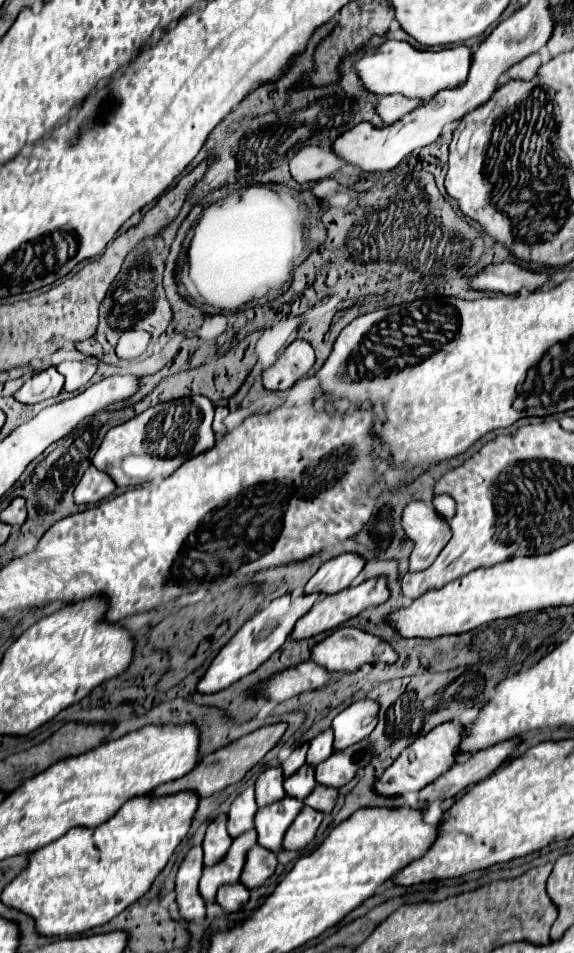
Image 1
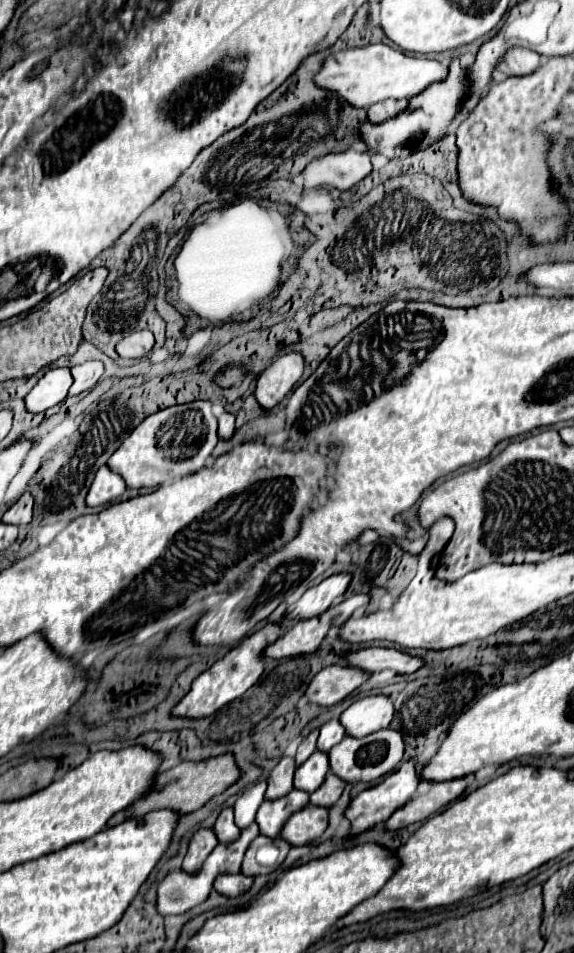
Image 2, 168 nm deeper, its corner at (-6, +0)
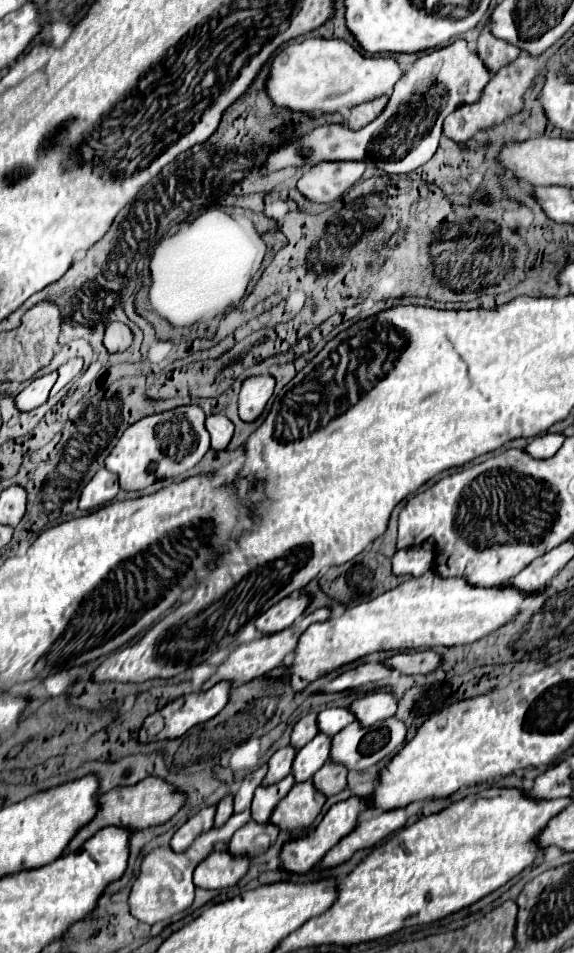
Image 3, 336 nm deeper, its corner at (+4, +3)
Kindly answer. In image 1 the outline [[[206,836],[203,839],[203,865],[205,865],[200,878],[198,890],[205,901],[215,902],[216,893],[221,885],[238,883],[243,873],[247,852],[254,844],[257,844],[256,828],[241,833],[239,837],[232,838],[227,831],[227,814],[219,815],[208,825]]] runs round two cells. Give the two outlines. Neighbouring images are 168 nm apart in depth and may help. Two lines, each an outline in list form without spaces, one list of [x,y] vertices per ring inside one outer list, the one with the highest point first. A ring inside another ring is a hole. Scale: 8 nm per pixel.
[[[227,814],[219,815],[208,825],[203,839],[203,865],[210,867],[224,859],[232,846],[233,838],[227,831]]]
[[[256,828],[233,838],[232,846],[228,849],[224,859],[210,867],[204,867],[198,890],[205,901],[214,903],[221,885],[232,885],[239,882],[247,852],[254,844],[257,844]]]

